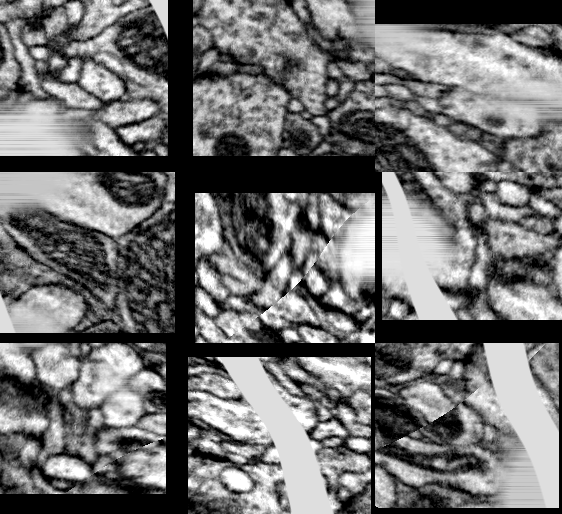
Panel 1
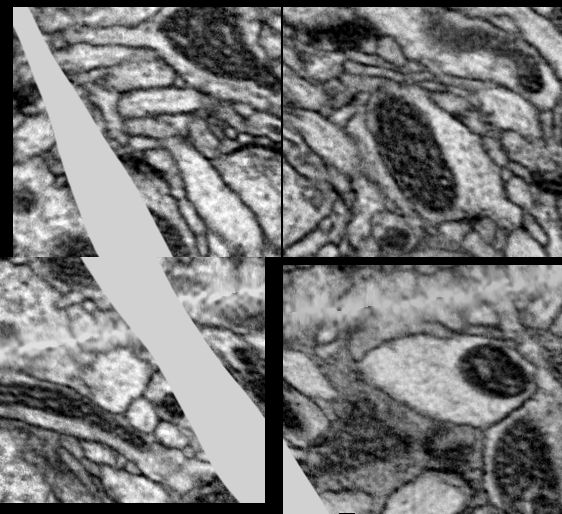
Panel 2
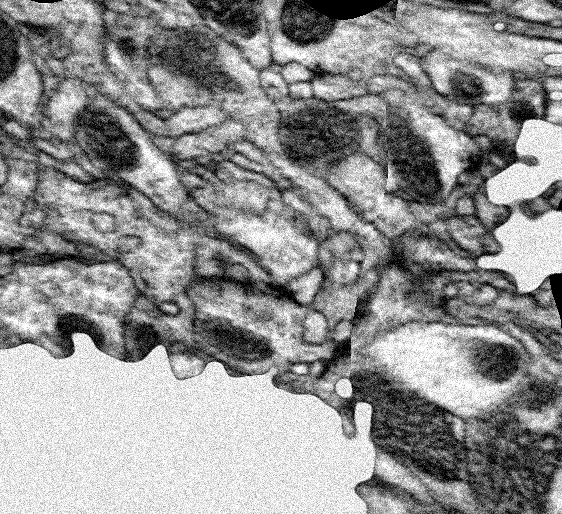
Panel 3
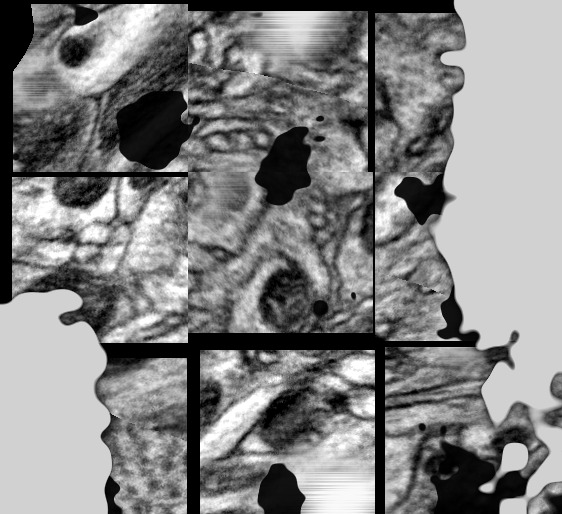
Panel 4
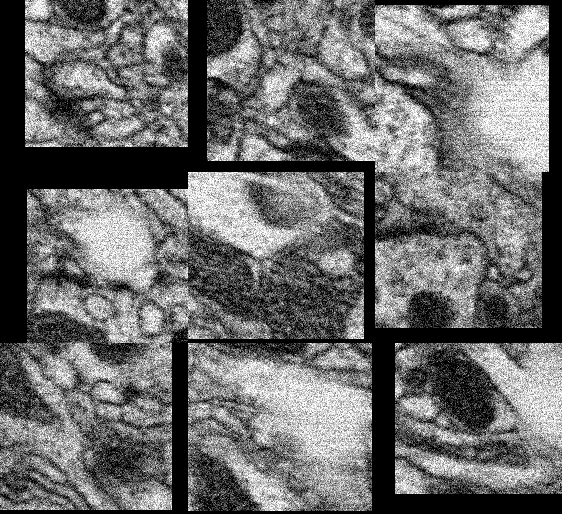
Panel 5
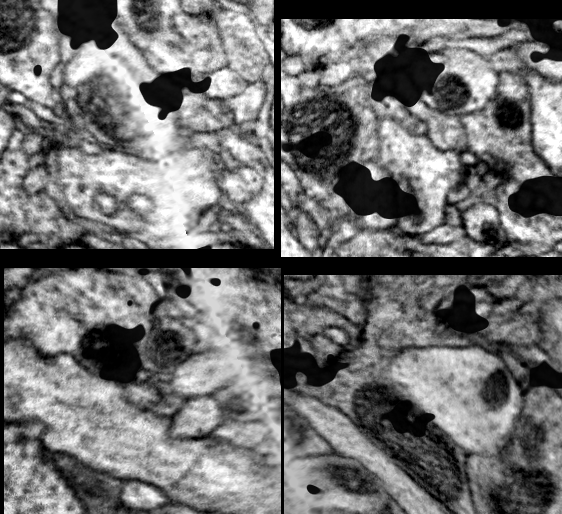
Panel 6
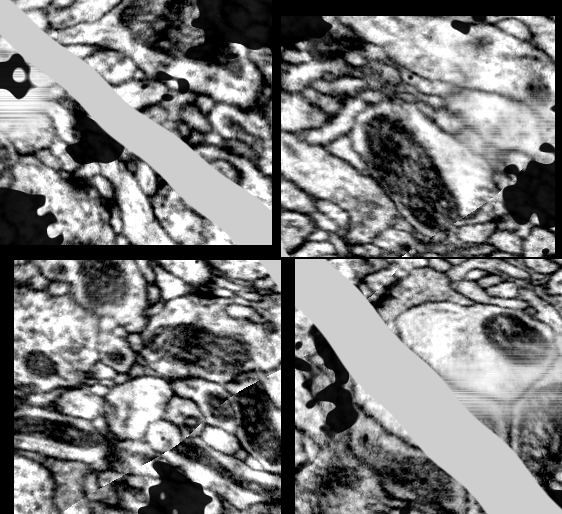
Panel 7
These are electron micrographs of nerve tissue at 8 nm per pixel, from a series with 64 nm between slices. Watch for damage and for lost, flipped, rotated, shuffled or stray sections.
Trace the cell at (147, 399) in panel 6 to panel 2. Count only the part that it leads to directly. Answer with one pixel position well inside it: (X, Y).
(58, 370)

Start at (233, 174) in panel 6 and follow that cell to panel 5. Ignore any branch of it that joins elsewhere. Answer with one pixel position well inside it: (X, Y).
(93, 197)

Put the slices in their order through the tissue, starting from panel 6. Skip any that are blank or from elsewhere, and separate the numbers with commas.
6, 4, 3, 5, 1, 7, 2

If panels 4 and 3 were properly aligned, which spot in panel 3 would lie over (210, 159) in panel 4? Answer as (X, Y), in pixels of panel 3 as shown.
(499, 311)

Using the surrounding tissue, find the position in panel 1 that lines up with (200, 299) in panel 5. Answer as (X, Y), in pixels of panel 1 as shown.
(60, 270)

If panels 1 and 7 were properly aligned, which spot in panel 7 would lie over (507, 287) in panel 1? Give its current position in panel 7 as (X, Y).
(301, 157)

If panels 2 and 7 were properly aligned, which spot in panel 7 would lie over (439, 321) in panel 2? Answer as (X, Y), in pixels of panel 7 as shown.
(461, 293)

